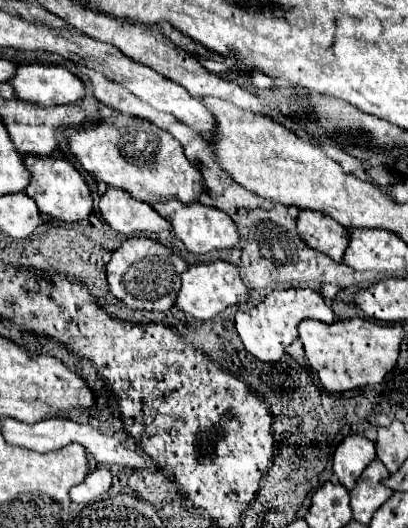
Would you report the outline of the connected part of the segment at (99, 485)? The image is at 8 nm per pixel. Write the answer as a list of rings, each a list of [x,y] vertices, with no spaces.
[[[98,469],[98,471],[90,473],[80,485],[70,489],[70,499],[72,499],[72,503],[84,503],[84,505],[94,503],[108,493],[110,485],[112,485],[112,475],[100,473],[100,469]]]

